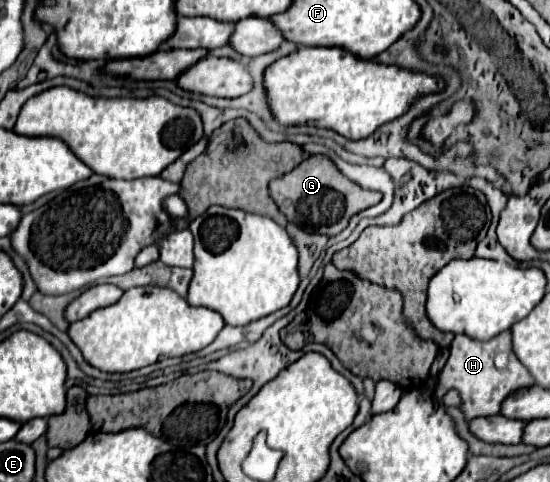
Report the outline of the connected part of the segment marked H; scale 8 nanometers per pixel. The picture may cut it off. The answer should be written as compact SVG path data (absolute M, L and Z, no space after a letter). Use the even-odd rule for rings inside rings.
M500 332L488 342L480 342L474 338L468 338L464 334L454 336L450 344L450 356L444 364L444 368L438 374L438 384L434 390L434 396L440 400L448 390L458 390L462 398L462 412L468 420L478 418L478 416L492 416L500 412L500 402L518 388L532 386L534 380L528 376L528 370L520 364L520 360L512 352L512 342L510 342L510 332ZM498 352L508 352L508 366L504 370L494 366L494 356Z

